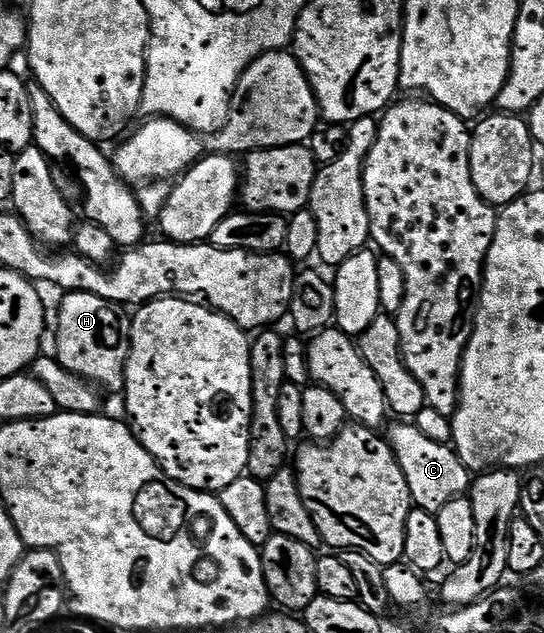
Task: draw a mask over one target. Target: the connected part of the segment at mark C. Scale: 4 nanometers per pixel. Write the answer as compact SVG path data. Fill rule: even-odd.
M398 420L395 423L394 427L389 427L388 441L400 464L400 472L404 472L404 480L408 480L411 503L417 509L436 516L444 504L456 501L469 491L471 471L458 459L453 445L428 440L428 436L424 436L424 432L420 432L420 428L409 421Z

